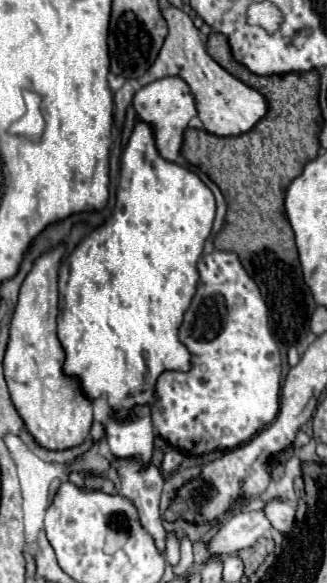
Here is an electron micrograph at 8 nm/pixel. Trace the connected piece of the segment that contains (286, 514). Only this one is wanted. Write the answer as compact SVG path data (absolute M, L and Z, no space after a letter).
M271 501L265 507L267 519L271 525L283 535L289 537L295 529L295 505L293 503L281 503L281 501Z

